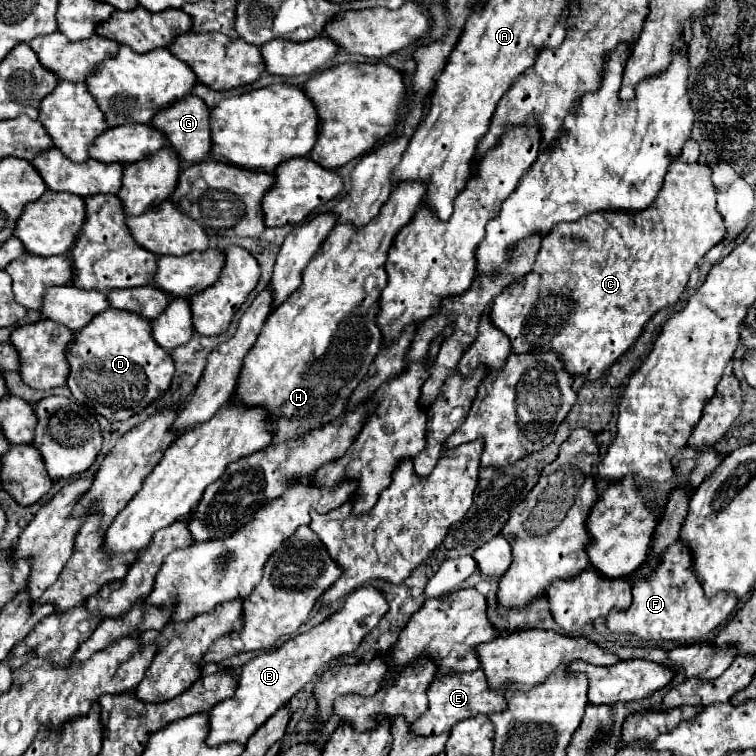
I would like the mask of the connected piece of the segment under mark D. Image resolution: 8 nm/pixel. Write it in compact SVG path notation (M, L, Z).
M113 307L95 315L91 325L75 333L67 355L71 365L67 387L71 395L109 421L125 421L147 409L169 389L175 373L171 355L153 339L151 321L139 313Z

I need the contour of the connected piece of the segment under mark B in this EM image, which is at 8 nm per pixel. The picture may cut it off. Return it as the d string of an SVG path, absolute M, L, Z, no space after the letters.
M365 585L353 591L345 605L325 619L321 625L289 639L283 647L263 653L249 663L243 665L239 685L233 697L221 701L211 709L209 713L209 733L205 737L205 743L209 747L221 745L221 743L239 743L245 745L247 739L285 703L289 703L291 697L295 697L307 683L311 683L325 665L331 667L333 661L337 661L341 655L351 655L361 645L363 637L379 623L379 619L387 613L387 601L379 593L379 589Z

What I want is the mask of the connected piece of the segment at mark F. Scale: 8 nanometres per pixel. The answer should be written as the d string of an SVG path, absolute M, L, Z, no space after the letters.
M679 541L679 545L663 553L655 577L647 577L647 581L633 585L631 609L627 609L627 613L607 615L607 629L611 633L637 635L641 641L701 643L731 615L735 607L735 597L727 597L727 593L717 593L713 599L703 597L703 589L695 573L691 573L691 557L687 557L687 549L683 549L683 543Z

